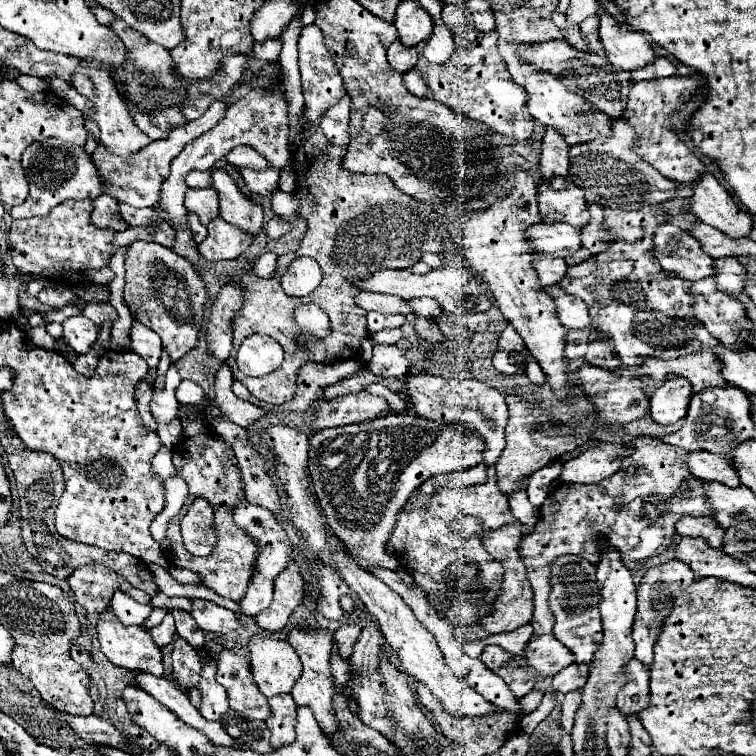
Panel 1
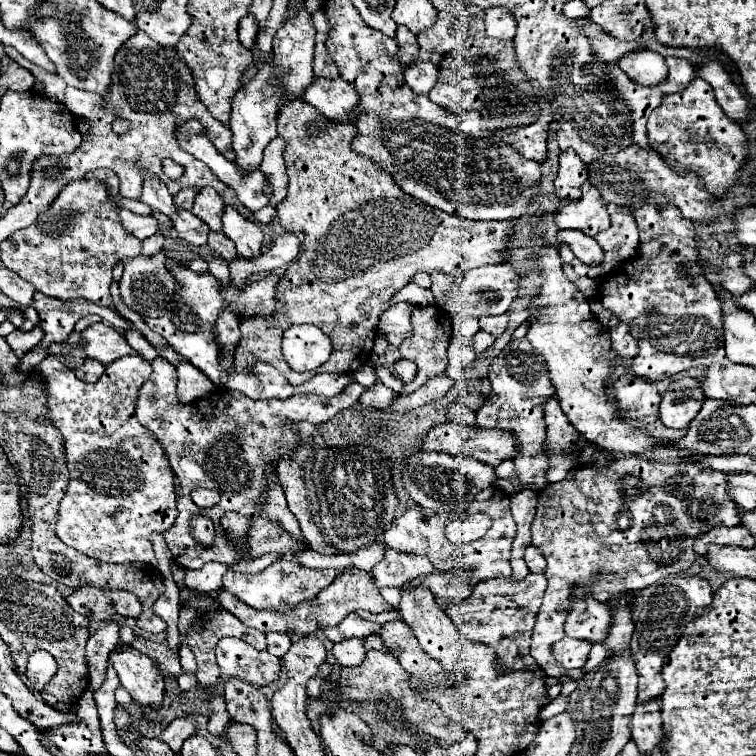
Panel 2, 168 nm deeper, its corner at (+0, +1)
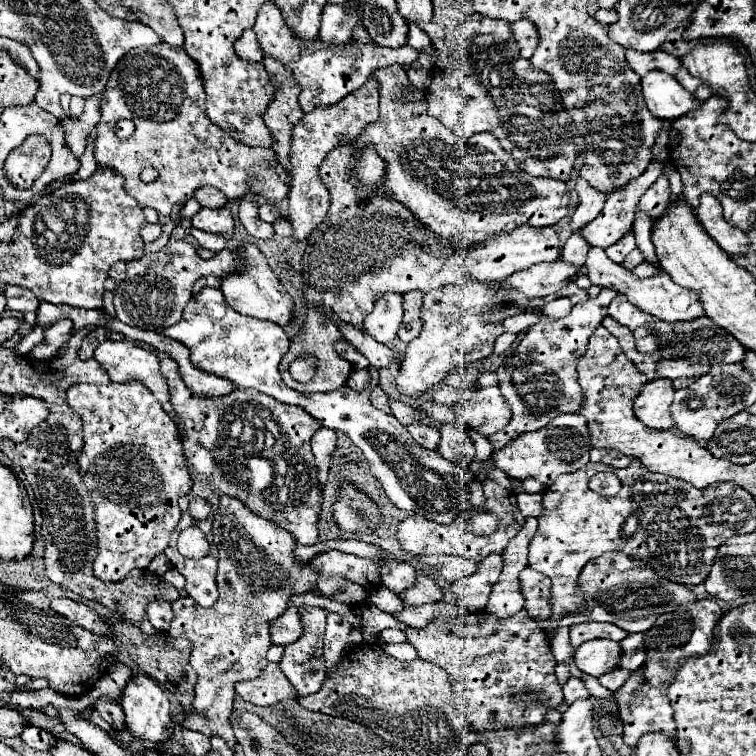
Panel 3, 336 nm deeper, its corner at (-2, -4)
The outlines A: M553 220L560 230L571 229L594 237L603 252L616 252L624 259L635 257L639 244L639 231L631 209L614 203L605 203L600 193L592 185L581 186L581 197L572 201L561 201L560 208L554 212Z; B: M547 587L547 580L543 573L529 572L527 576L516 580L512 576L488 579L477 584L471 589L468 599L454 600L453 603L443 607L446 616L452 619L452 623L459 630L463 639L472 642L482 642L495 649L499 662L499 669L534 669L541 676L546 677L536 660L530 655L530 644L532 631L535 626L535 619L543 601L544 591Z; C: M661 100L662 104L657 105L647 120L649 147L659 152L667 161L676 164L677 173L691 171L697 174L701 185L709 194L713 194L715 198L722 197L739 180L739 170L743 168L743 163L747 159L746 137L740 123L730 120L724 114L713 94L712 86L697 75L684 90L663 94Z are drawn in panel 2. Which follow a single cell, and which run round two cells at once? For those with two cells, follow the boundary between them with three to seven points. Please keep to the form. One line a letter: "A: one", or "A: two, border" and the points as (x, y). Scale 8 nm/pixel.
A: two, border (607, 203), (605, 210), (610, 219), (609, 225), (592, 236)
B: one
C: one

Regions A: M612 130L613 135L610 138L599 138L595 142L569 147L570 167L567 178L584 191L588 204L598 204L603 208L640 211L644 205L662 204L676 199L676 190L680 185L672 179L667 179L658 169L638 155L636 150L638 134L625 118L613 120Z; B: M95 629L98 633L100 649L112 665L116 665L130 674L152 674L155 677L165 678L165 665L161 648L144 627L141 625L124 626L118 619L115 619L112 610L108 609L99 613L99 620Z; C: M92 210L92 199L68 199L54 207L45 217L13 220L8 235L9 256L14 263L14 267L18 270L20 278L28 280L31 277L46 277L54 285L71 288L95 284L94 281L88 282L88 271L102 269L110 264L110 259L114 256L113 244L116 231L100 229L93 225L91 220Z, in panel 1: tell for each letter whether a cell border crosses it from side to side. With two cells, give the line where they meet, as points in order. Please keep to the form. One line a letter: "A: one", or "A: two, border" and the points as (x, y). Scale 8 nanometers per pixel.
A: one
B: one
C: one

